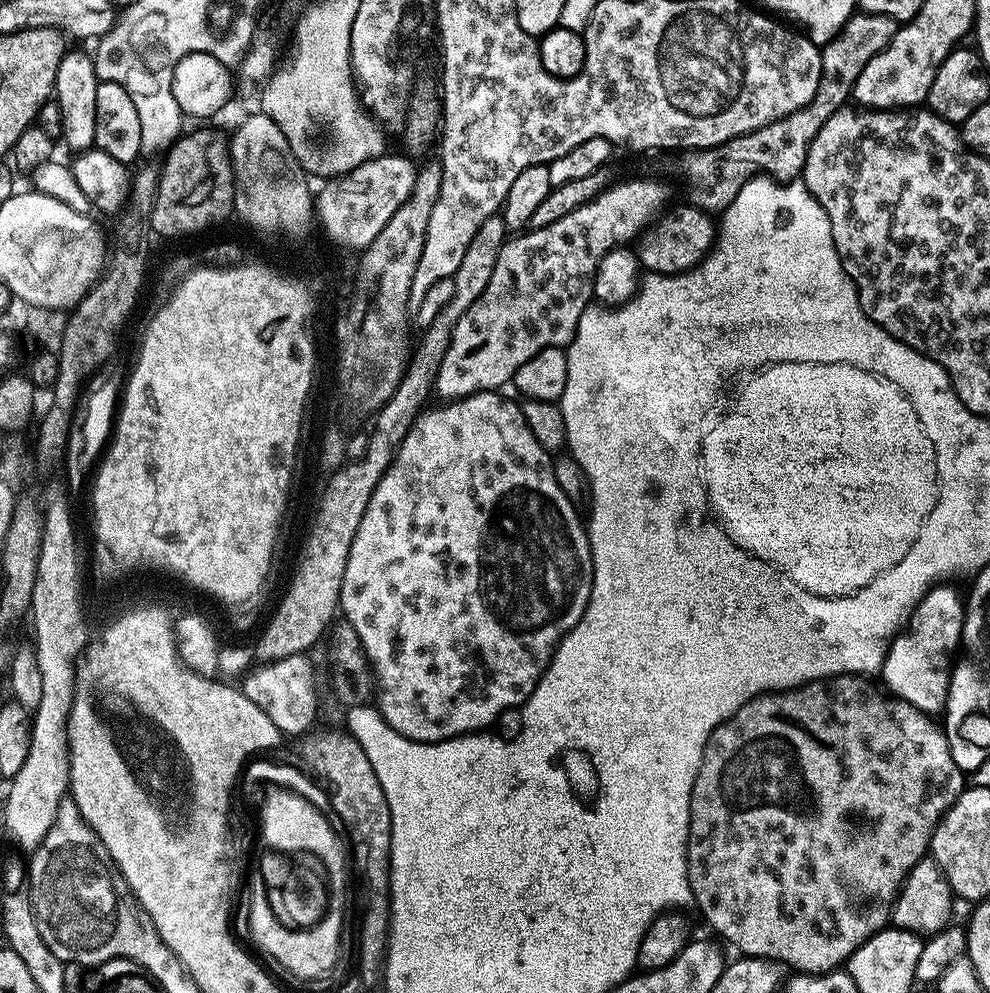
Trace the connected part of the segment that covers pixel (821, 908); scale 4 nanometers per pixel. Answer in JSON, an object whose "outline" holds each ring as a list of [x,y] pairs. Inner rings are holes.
{"outline":[[[845,674],[845,675],[843,675],[843,676],[833,676],[833,677],[831,677],[831,678],[829,678],[829,679],[826,679],[826,680],[812,680],[812,681],[810,681],[810,683],[808,683],[808,684],[802,684],[802,685],[800,685],[800,687],[799,687],[799,688],[786,688],[786,689],[784,689],[784,691],[783,691],[783,692],[761,692],[761,693],[759,693],[759,694],[758,694],[758,695],[756,695],[756,697],[755,697],[755,698],[753,698],[753,700],[751,700],[751,701],[750,701],[750,702],[746,702],[746,703],[745,703],[745,704],[743,704],[743,706],[742,706],[742,707],[740,707],[740,709],[739,709],[739,710],[737,710],[737,711],[736,711],[736,713],[734,713],[734,714],[733,714],[733,715],[732,715],[732,717],[730,717],[730,718],[729,718],[729,720],[727,720],[727,721],[726,721],[726,722],[722,722],[722,723],[721,723],[721,724],[720,724],[720,725],[719,725],[719,726],[717,726],[717,728],[716,728],[716,729],[715,729],[715,730],[713,730],[713,732],[712,732],[712,733],[711,733],[711,734],[710,734],[710,738],[709,738],[709,739],[708,739],[708,741],[707,741],[707,742],[706,742],[706,746],[705,746],[705,747],[704,747],[704,753],[703,753],[703,754],[702,754],[702,762],[701,762],[701,763],[700,763],[700,765],[699,765],[699,766],[698,766],[698,774],[697,774],[697,775],[696,775],[696,777],[695,777],[695,778],[694,778],[694,786],[693,786],[693,787],[692,787],[692,797],[691,797],[691,798],[690,798],[690,822],[689,822],[689,823],[688,823],[688,881],[689,881],[689,882],[690,882],[690,890],[691,890],[691,891],[692,891],[692,899],[693,899],[693,901],[694,901],[694,904],[695,904],[695,907],[697,907],[697,906],[698,906],[698,907],[700,907],[700,912],[701,912],[701,914],[702,914],[702,915],[704,915],[704,920],[705,920],[705,922],[706,922],[706,923],[708,923],[708,924],[709,924],[709,926],[710,926],[710,927],[712,927],[712,928],[713,928],[713,930],[714,930],[714,931],[716,931],[716,932],[717,932],[717,934],[718,934],[718,935],[720,935],[720,936],[721,936],[721,938],[720,938],[720,937],[719,937],[719,939],[720,939],[720,940],[721,940],[721,941],[724,941],[724,940],[729,940],[729,942],[730,942],[730,943],[732,943],[732,944],[733,944],[733,946],[734,946],[734,947],[736,947],[736,948],[737,948],[737,950],[738,950],[738,951],[740,951],[740,952],[737,952],[737,953],[740,953],[740,954],[743,954],[743,955],[744,955],[744,956],[745,956],[745,957],[748,957],[748,958],[759,958],[759,959],[762,959],[762,960],[767,960],[767,961],[769,961],[769,962],[775,962],[775,963],[776,963],[776,964],[777,964],[777,965],[780,965],[780,966],[783,966],[783,964],[789,964],[789,966],[790,966],[790,967],[792,967],[792,970],[795,970],[795,971],[796,971],[796,972],[797,972],[797,973],[800,973],[800,974],[819,974],[819,973],[821,973],[821,972],[831,972],[831,971],[833,971],[833,970],[836,970],[836,969],[839,969],[839,968],[840,968],[840,967],[841,967],[841,965],[843,965],[843,964],[844,964],[844,963],[845,963],[845,961],[847,961],[847,959],[848,959],[848,957],[850,957],[850,956],[852,956],[852,955],[853,955],[853,954],[854,954],[854,950],[858,950],[858,949],[859,949],[859,948],[860,948],[860,947],[861,947],[861,946],[863,946],[863,944],[865,944],[865,943],[866,943],[866,941],[867,941],[867,940],[869,940],[869,938],[870,938],[870,937],[872,937],[872,936],[873,936],[873,934],[874,934],[874,933],[875,933],[875,932],[881,932],[881,930],[882,930],[882,929],[884,929],[884,928],[887,928],[887,927],[889,927],[889,924],[890,924],[890,921],[891,921],[891,919],[892,919],[892,906],[893,906],[893,904],[895,904],[895,902],[896,902],[896,899],[897,899],[897,898],[898,898],[898,897],[899,897],[899,896],[900,896],[900,890],[901,890],[901,888],[903,888],[903,886],[904,886],[904,883],[905,883],[905,882],[906,882],[906,878],[907,878],[907,877],[908,877],[908,875],[910,875],[910,874],[911,874],[911,873],[912,873],[912,867],[913,867],[913,866],[914,866],[914,865],[916,865],[916,864],[917,864],[917,862],[918,862],[918,861],[919,861],[919,860],[923,860],[923,859],[925,859],[925,857],[927,857],[927,856],[928,856],[928,855],[929,855],[929,852],[930,852],[930,849],[931,849],[931,846],[932,846],[932,835],[934,835],[934,834],[935,834],[935,833],[936,833],[936,827],[938,827],[938,825],[940,825],[940,821],[941,821],[941,820],[943,820],[943,819],[944,819],[944,816],[945,816],[945,814],[946,814],[946,813],[948,813],[948,812],[949,812],[949,810],[951,810],[951,808],[952,808],[952,803],[953,803],[953,802],[955,802],[955,800],[956,800],[956,799],[958,799],[958,798],[959,798],[959,796],[960,796],[960,793],[961,793],[961,792],[963,792],[963,791],[964,791],[964,789],[965,789],[965,787],[966,787],[966,776],[965,776],[965,773],[963,773],[963,772],[961,772],[961,771],[960,771],[960,768],[959,768],[959,767],[958,767],[958,765],[956,765],[956,763],[955,763],[955,762],[954,762],[954,758],[953,758],[953,757],[952,757],[952,755],[951,755],[951,754],[950,754],[950,746],[949,746],[949,745],[948,745],[948,735],[947,735],[947,734],[945,734],[945,732],[944,732],[944,730],[943,730],[943,727],[941,727],[941,725],[940,725],[940,724],[939,724],[939,723],[937,723],[937,721],[936,721],[936,724],[935,724],[935,722],[934,722],[934,721],[932,721],[932,720],[935,720],[935,719],[933,719],[933,717],[932,717],[932,716],[931,716],[931,715],[929,715],[929,713],[927,713],[927,712],[923,712],[923,711],[922,711],[922,710],[920,710],[920,709],[918,709],[918,708],[915,708],[915,706],[913,706],[913,705],[912,705],[912,704],[911,704],[911,703],[910,703],[910,702],[906,702],[906,701],[905,701],[905,700],[902,700],[902,699],[900,699],[900,697],[899,697],[899,696],[896,696],[896,695],[893,695],[893,694],[889,694],[889,693],[888,693],[888,692],[887,692],[887,691],[885,691],[885,689],[884,689],[884,688],[883,688],[883,687],[880,687],[880,688],[881,688],[881,689],[880,689],[880,688],[875,688],[875,686],[874,686],[874,685],[872,685],[872,684],[871,684],[871,682],[870,682],[870,681],[868,681],[868,680],[871,680],[871,679],[868,679],[868,678],[865,678],[865,677],[864,677],[864,676],[863,676],[863,675],[860,675],[860,674]]]}

